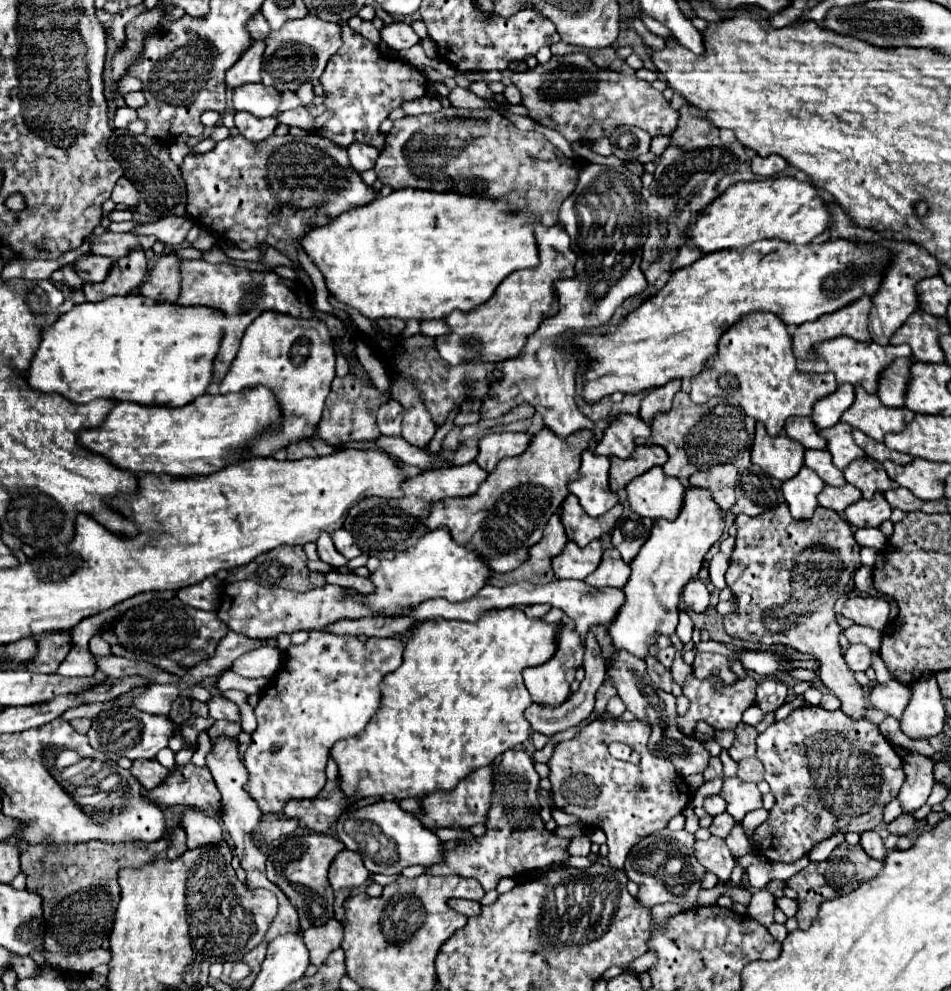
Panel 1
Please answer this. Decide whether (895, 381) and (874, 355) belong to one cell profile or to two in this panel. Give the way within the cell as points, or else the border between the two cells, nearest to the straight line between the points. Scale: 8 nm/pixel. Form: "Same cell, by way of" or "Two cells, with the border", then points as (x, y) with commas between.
Two cells, with the border (876, 393), (877, 379), (880, 377), (881, 371), (884, 371), (884, 368), (888, 366), (888, 364), (892, 362), (894, 358), (912, 358)

